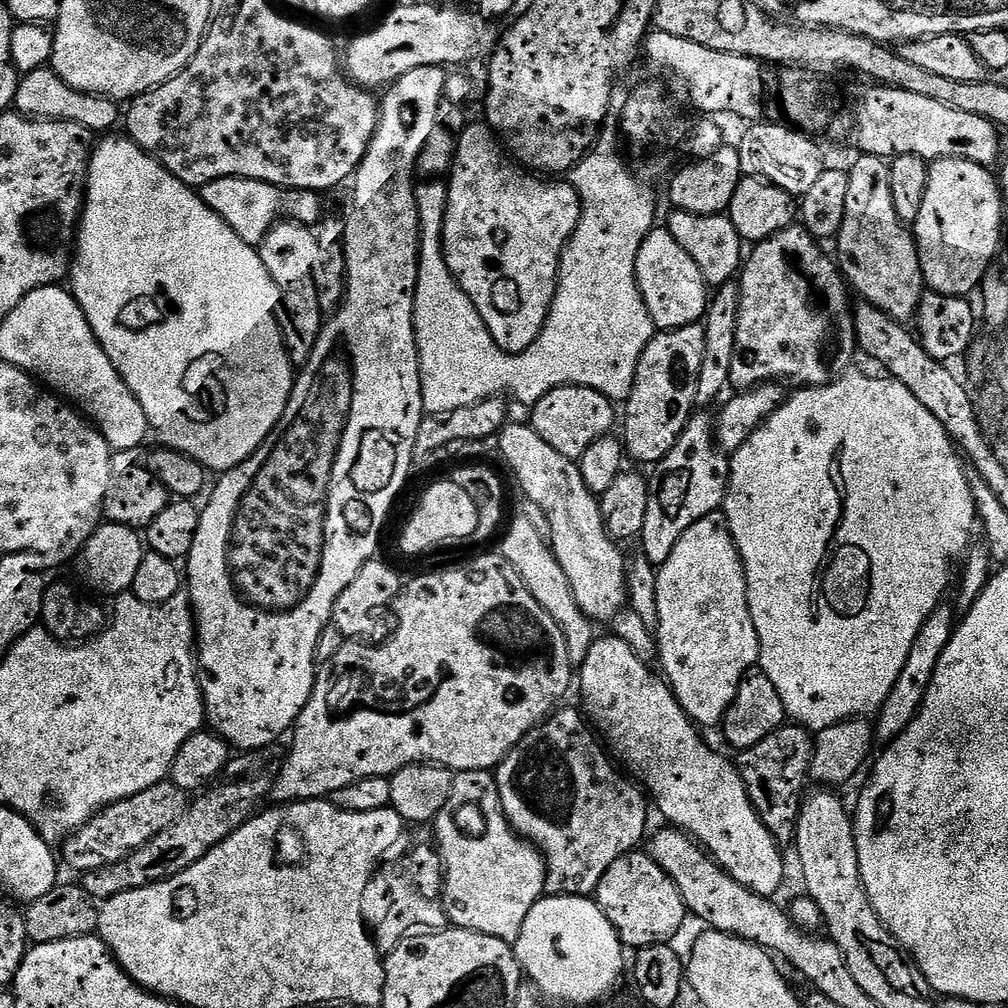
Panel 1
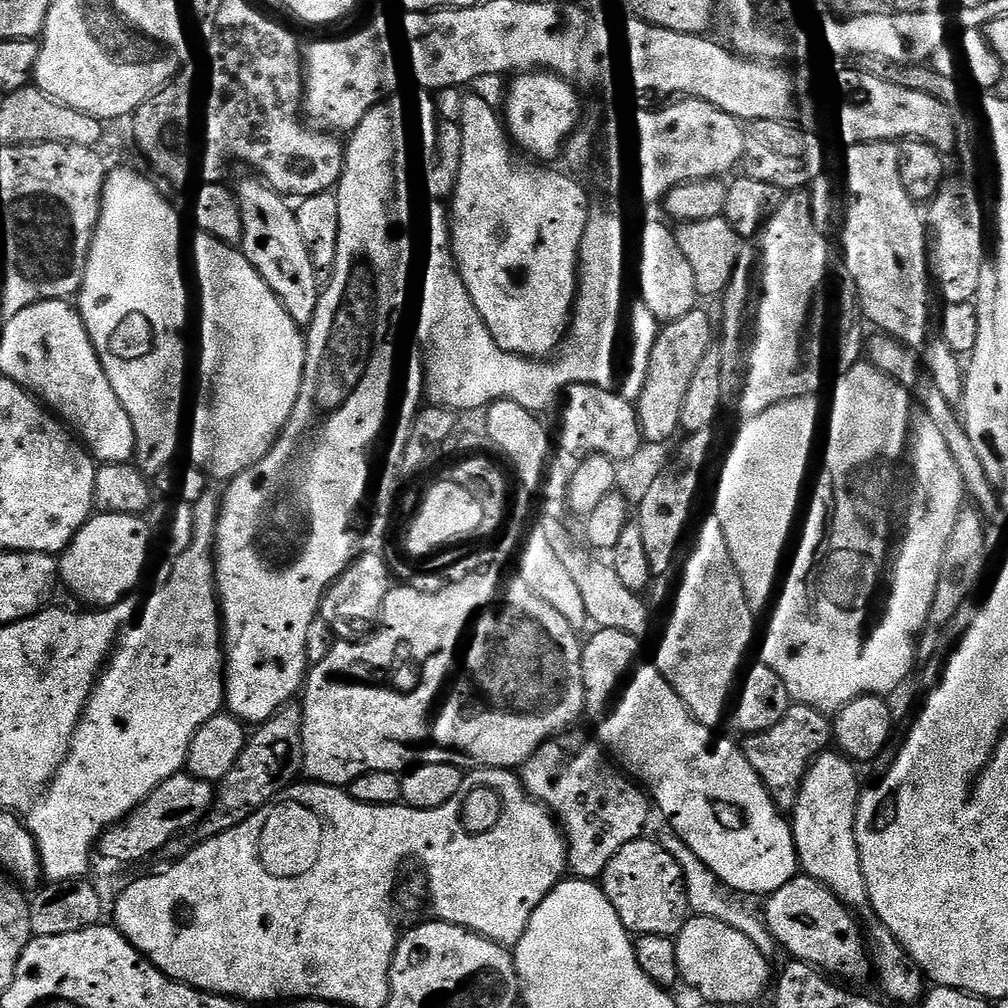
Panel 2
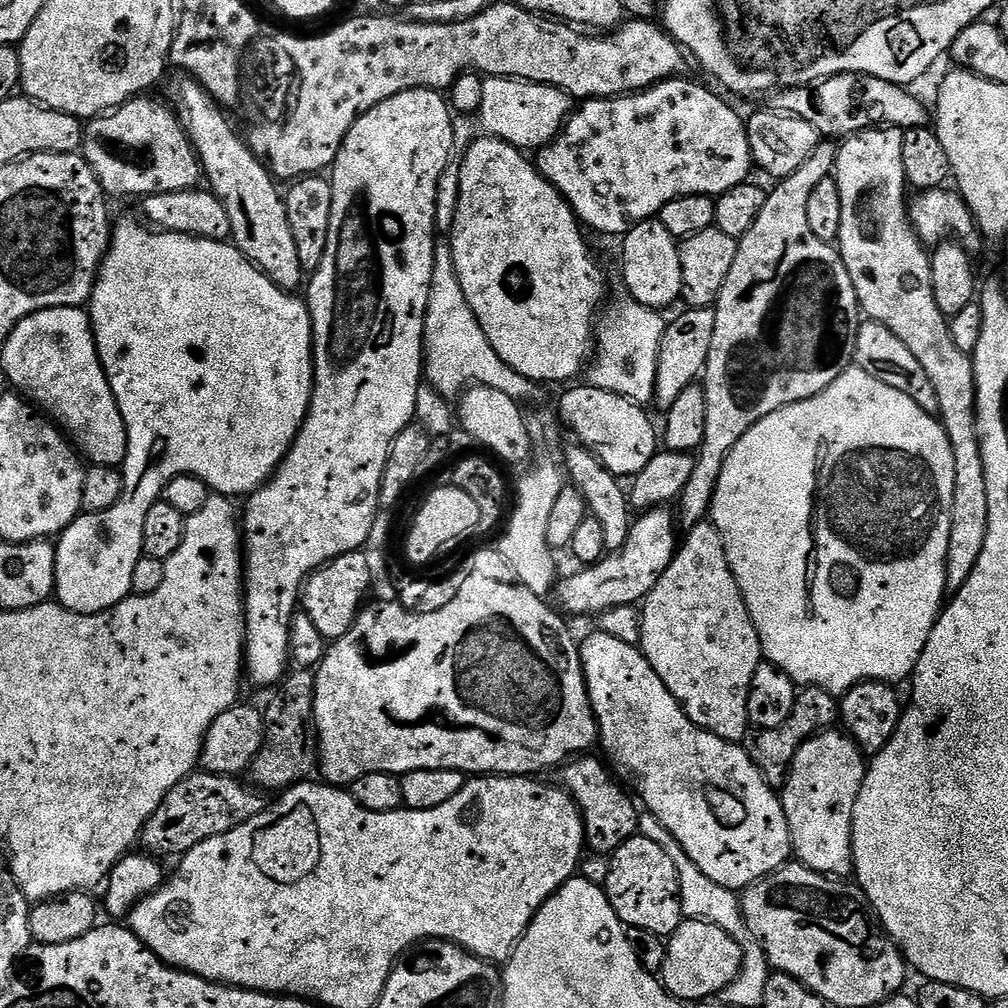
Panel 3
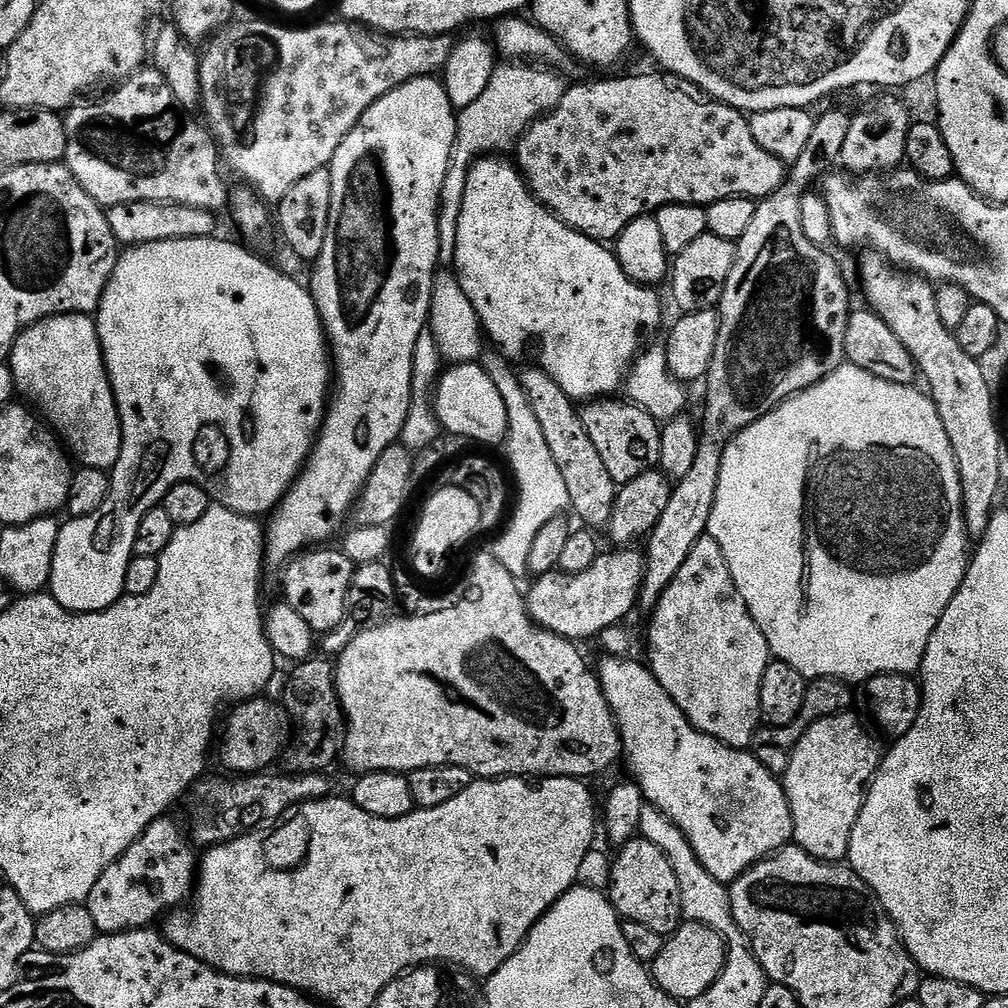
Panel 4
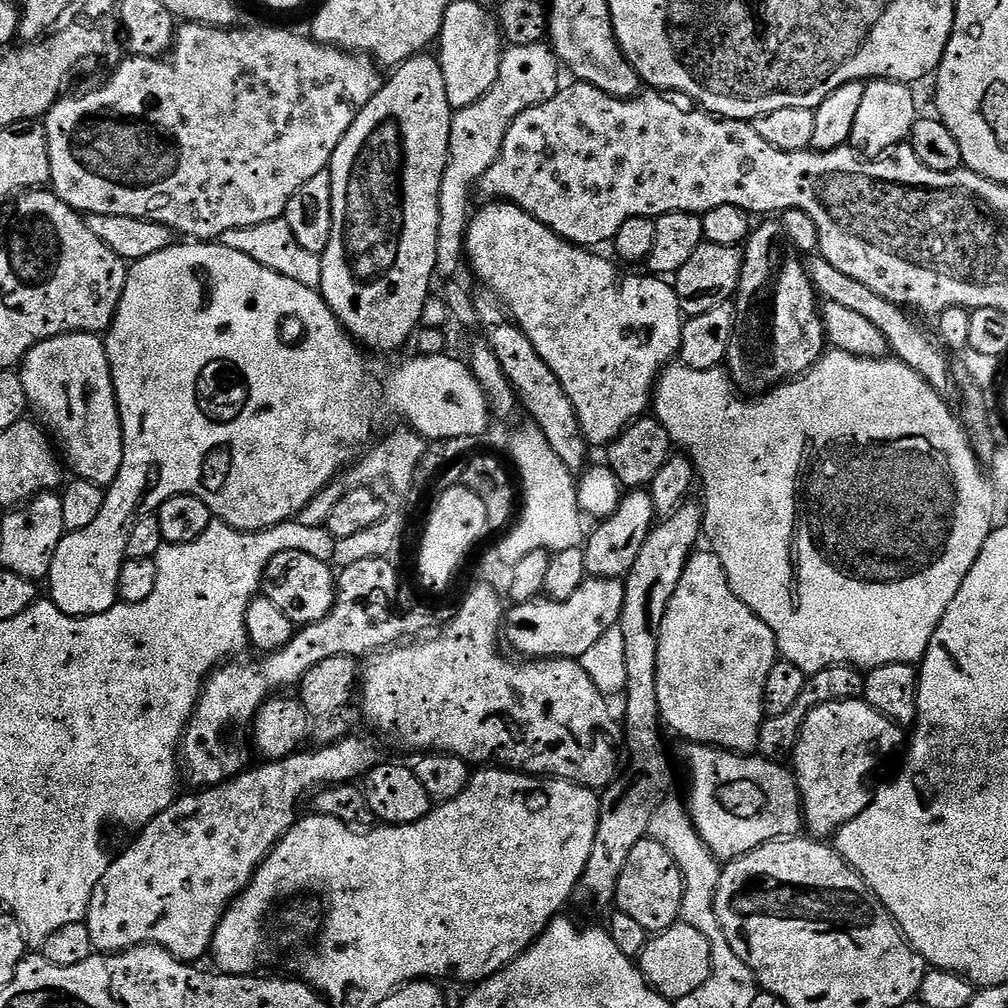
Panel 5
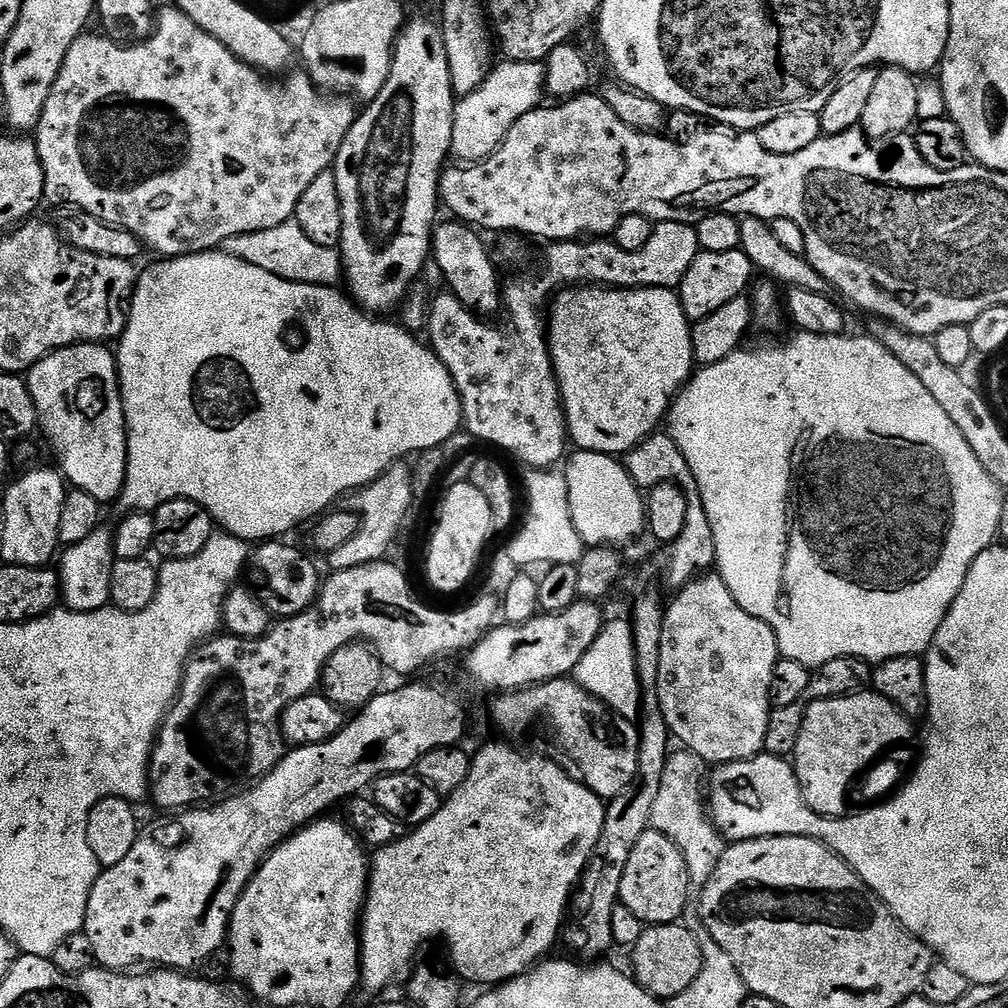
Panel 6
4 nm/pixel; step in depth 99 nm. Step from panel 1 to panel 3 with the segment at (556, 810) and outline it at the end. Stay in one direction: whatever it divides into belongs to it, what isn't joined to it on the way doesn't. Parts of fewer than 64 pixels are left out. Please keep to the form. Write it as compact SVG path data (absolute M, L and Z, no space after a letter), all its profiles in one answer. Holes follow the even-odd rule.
M585 754L563 765L562 784L580 807L587 847L593 848L596 852L611 854L618 846L622 846L632 836L637 835L641 813L636 812L636 804L624 793L623 786L608 773L609 765L603 759L595 760L594 757L595 755Z

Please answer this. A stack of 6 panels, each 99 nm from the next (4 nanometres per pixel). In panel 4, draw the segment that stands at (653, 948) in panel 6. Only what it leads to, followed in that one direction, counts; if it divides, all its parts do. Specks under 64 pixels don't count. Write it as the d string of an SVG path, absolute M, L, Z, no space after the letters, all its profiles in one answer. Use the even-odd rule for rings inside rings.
M681 923L680 927L667 937L658 958L650 965L653 980L673 1000L687 1002L706 994L710 986L722 974L726 949L724 940L713 928L705 924Z

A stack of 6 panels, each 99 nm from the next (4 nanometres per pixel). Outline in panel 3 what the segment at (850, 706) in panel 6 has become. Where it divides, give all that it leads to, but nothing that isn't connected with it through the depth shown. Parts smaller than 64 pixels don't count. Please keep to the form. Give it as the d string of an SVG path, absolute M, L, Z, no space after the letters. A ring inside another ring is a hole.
M829 730L820 732L816 736L809 738L798 750L798 754L794 756L794 762L791 768L788 769L788 781L782 789L782 799L784 802L784 813L786 814L786 822L788 823L788 839L790 841L790 852L799 863L805 864L810 870L820 872L824 876L833 878L848 878L853 875L852 867L852 819L854 818L854 806L858 802L858 794L862 790L862 786L866 783L868 774L868 764L866 763L865 753L862 751L859 744L848 734L843 731Z

